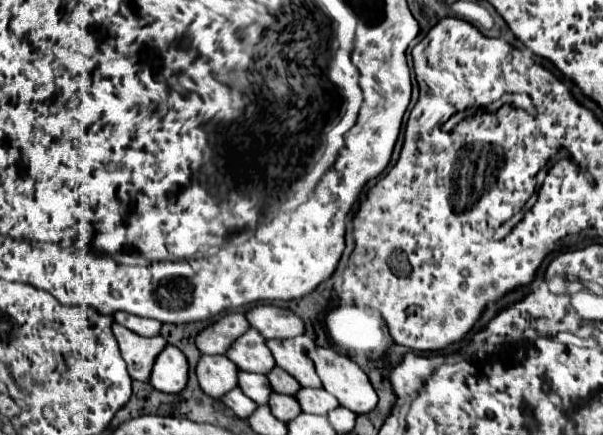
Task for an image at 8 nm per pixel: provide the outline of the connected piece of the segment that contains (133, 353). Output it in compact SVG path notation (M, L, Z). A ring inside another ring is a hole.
M112 323L112 333L118 341L122 359L126 361L128 373L136 381L148 381L150 379L150 369L158 353L166 347L166 339L160 335L156 337L140 337L130 333L126 327Z

